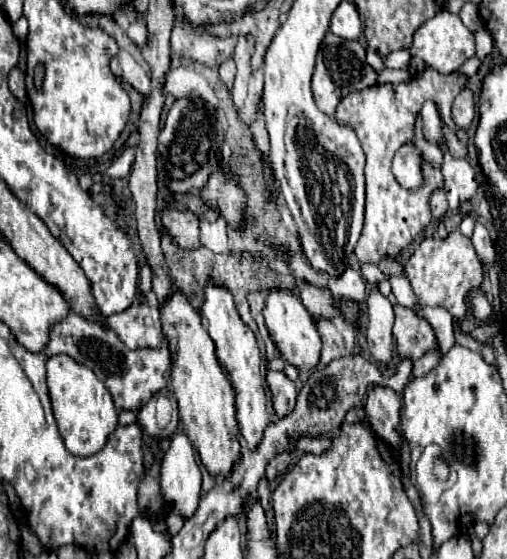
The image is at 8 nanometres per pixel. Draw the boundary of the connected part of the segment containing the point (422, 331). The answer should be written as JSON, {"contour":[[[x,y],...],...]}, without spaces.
{"contour":[[[395,304],[395,326],[393,338],[397,346],[397,356],[415,362],[427,352],[439,352],[435,330],[427,320],[423,320],[417,310]]]}

